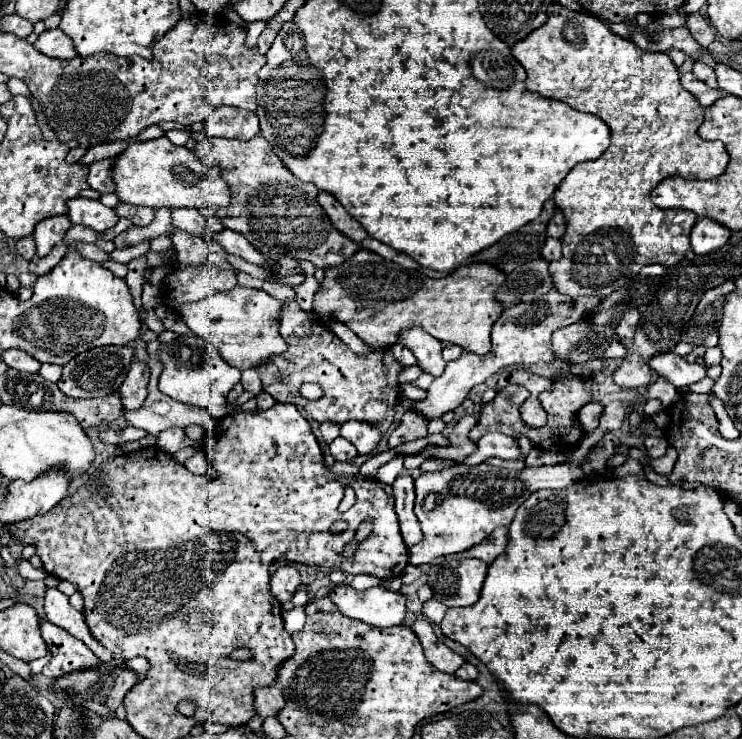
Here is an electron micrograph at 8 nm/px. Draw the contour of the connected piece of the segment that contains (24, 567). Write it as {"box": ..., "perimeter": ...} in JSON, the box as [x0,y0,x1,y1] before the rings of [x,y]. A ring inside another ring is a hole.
{"box":[17,557,48,580],"perimeter":[[[22,557],[17,561],[17,569],[19,574],[27,580],[44,580],[48,576],[43,568],[34,568],[29,561]]]}

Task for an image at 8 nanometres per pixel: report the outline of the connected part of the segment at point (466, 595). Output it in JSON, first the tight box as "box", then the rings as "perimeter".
{"box":[428,559,488,607],"perimeter":[[[450,559],[446,565],[428,567],[428,585],[434,591],[434,599],[442,601],[446,607],[466,607],[474,605],[480,597],[480,589],[486,577],[488,565],[480,559]]]}

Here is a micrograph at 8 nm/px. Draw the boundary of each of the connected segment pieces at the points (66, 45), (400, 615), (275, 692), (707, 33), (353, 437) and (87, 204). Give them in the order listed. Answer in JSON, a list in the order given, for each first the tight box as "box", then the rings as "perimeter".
[{"box":[34,29,78,59],"perimeter":[[[46,29],[46,31],[38,37],[38,41],[34,43],[34,47],[36,47],[40,53],[44,53],[44,55],[48,55],[48,57],[56,57],[56,59],[72,59],[72,57],[78,55],[76,49],[74,49],[72,39],[66,37],[60,29],[50,29],[50,31]]]},{"box":[328,585,406,627],"perimeter":[[[336,585],[328,597],[342,615],[374,627],[402,625],[406,617],[406,597],[382,587],[356,591],[350,585]]]},{"box":[256,685,284,717],"perimeter":[[[278,685],[256,689],[256,713],[260,717],[274,717],[284,707],[284,697]]]},{"box":[686,13,716,47],"perimeter":[[[694,13],[694,15],[688,15],[688,19],[686,19],[686,25],[688,25],[688,29],[690,29],[690,33],[692,33],[692,37],[702,45],[702,47],[708,47],[714,39],[716,39],[716,35],[714,35],[714,29],[712,29],[712,25],[700,15],[700,13]]]},{"box":[340,421,382,455],"perimeter":[[[346,421],[340,429],[340,435],[346,437],[352,445],[356,445],[360,455],[370,455],[378,447],[382,433],[376,427],[370,427],[370,423],[358,423],[358,421]]]},{"box":[68,197,118,233],"perimeter":[[[76,197],[68,201],[68,217],[72,223],[86,225],[98,233],[118,223],[118,215],[114,209],[102,205],[98,199],[86,199],[86,197]]]}]

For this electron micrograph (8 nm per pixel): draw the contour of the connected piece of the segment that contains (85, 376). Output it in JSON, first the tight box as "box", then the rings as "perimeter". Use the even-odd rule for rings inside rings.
{"box":[58,345,134,399],"perimeter":[[[104,345],[96,347],[92,351],[76,355],[70,363],[64,365],[62,377],[58,381],[58,387],[62,393],[74,399],[96,399],[104,395],[112,395],[120,391],[120,385],[124,383],[130,363],[134,359],[134,349],[132,347],[118,347],[118,345]]]}

